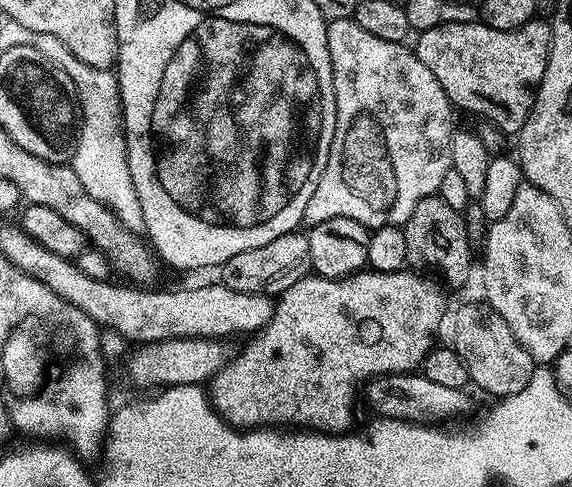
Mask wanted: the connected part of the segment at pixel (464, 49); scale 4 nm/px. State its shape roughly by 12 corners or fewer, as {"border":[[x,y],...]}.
{"border":[[548,21],[418,33],[417,58],[458,111],[510,136],[537,99]]}

